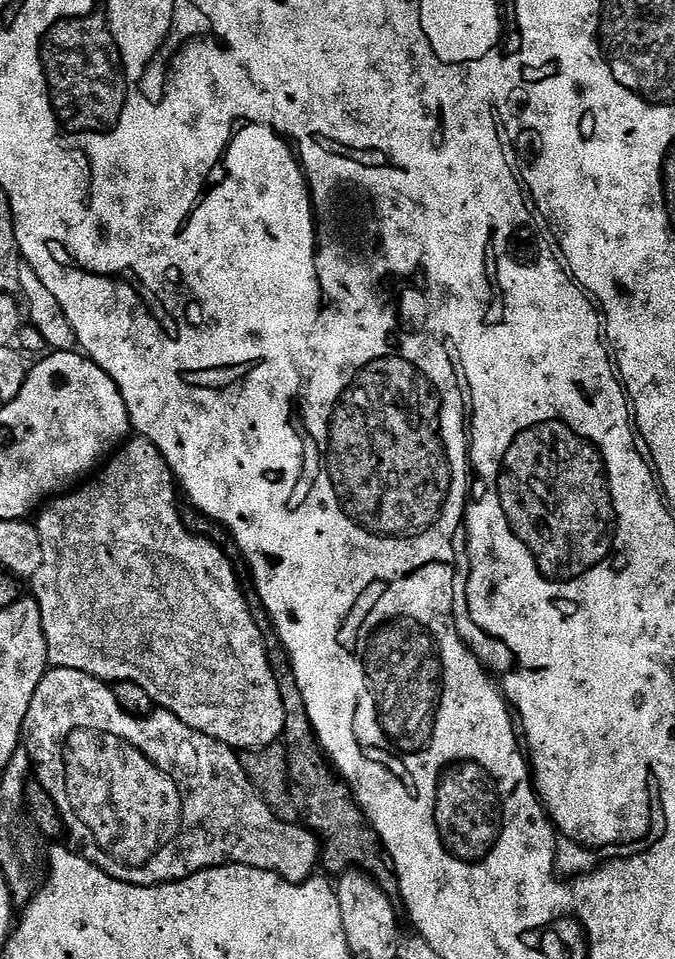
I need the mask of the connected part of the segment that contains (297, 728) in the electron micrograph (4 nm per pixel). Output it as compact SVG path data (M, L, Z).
M269 651L268 661L274 670L274 678L278 682L282 706L286 713L282 743L288 750L288 789L303 827L314 832L320 839L320 864L325 868L323 871L336 872L335 874L353 870L367 872L386 895L395 897L400 891L400 884L391 863L382 851L379 836L365 820L364 812L356 804L352 789L330 767L329 761L316 743L315 736L312 735L312 724L304 713L302 694L298 690L298 682L294 678L287 652Z

